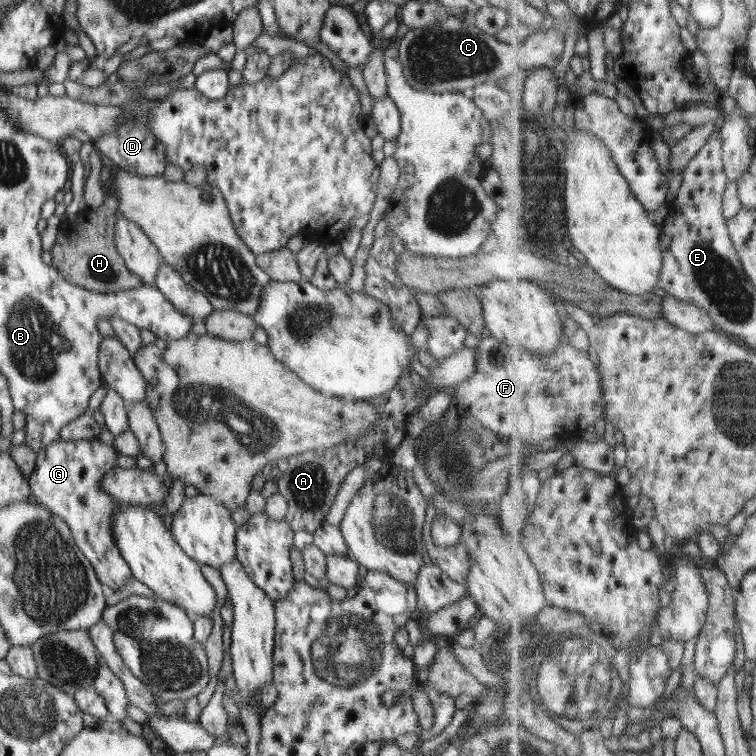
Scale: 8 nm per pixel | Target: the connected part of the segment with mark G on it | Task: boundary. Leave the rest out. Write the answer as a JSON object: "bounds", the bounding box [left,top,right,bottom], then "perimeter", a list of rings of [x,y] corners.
{"bounds":[28,439,131,592],"perimeter":[[[58,439],[36,453],[35,467],[28,476],[32,498],[52,514],[59,516],[69,526],[76,546],[89,560],[101,584],[111,592],[120,590],[124,582],[130,578],[131,572],[113,537],[113,516],[117,512],[118,503],[101,485],[102,479],[118,465],[119,453],[113,445],[106,445],[99,439],[78,439],[77,441]]]}

